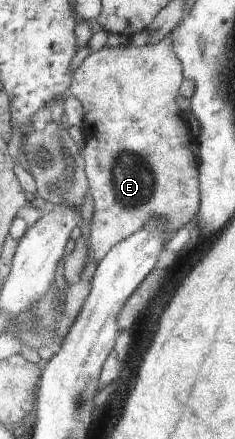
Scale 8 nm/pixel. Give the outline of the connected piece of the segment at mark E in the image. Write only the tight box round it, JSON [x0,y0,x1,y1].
[71,20,199,264]

